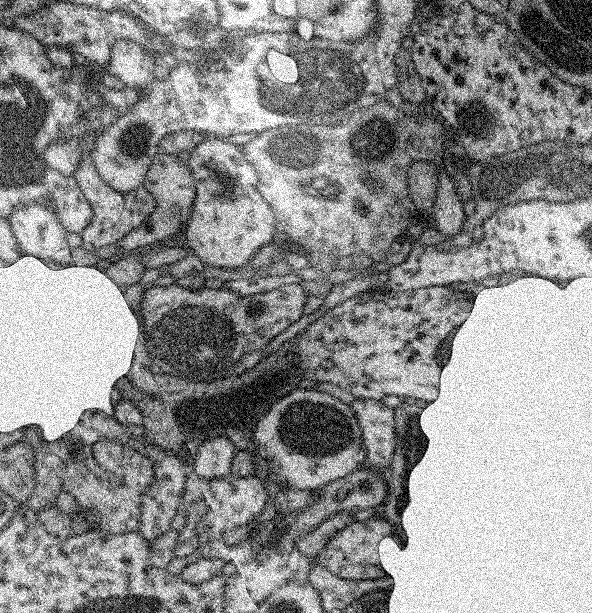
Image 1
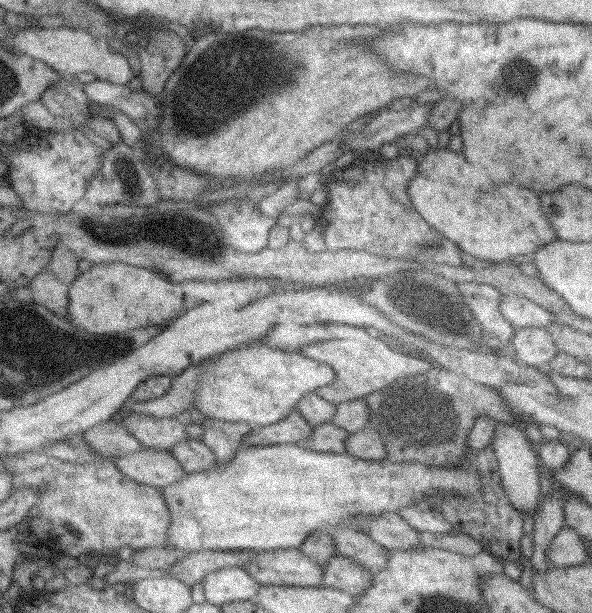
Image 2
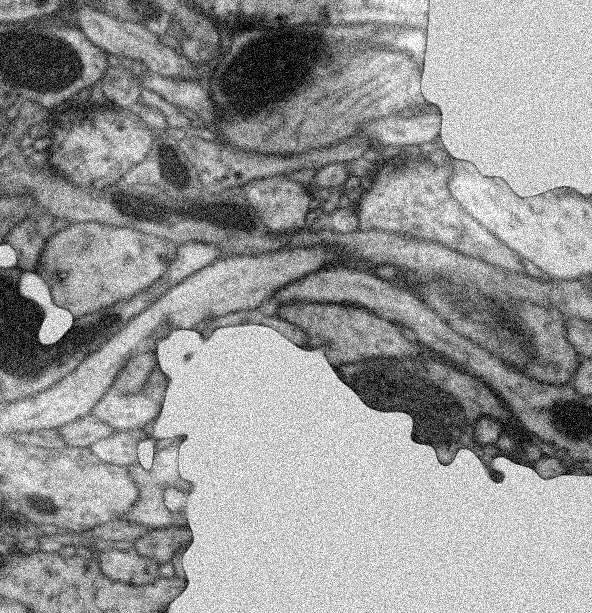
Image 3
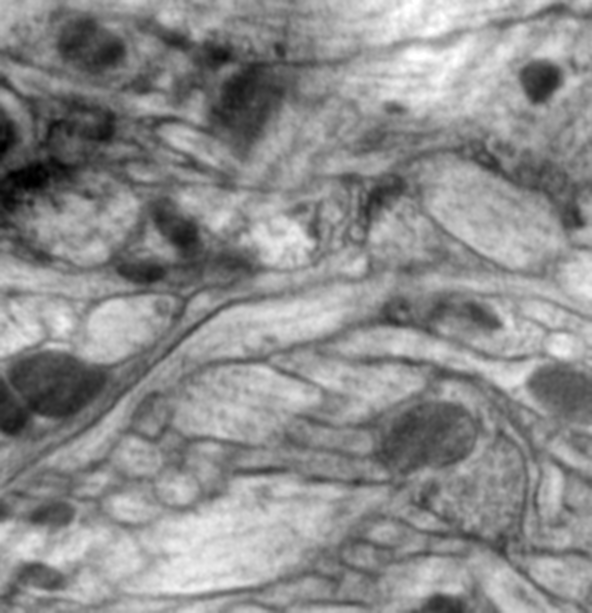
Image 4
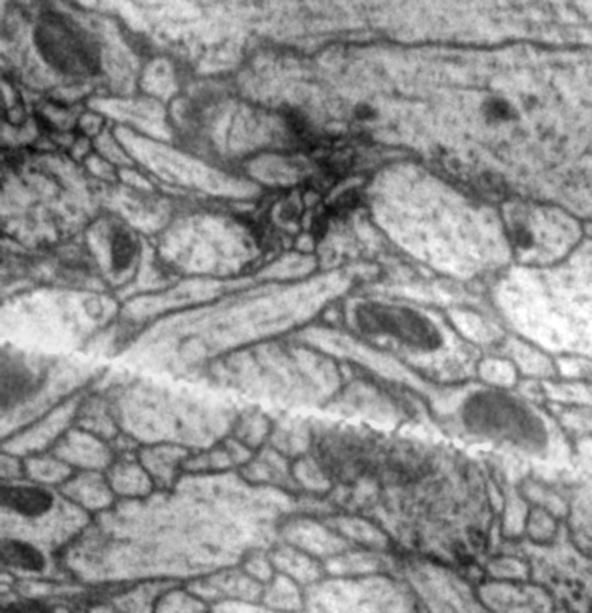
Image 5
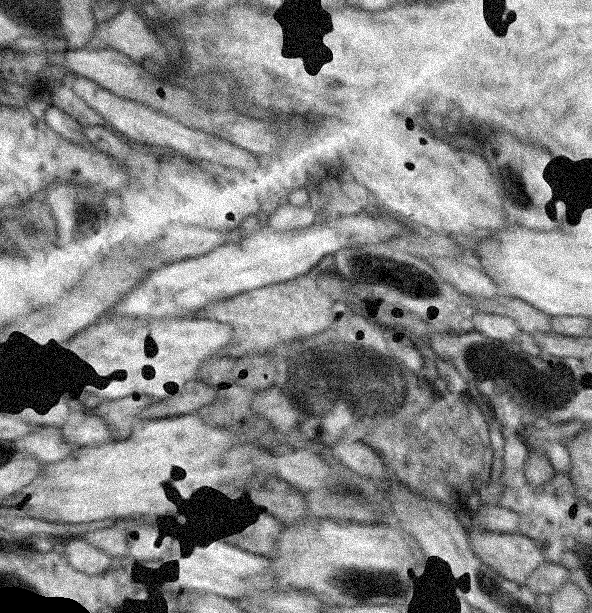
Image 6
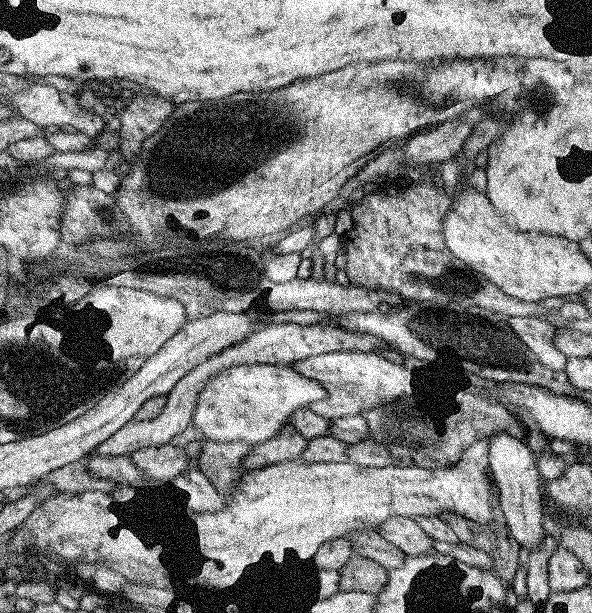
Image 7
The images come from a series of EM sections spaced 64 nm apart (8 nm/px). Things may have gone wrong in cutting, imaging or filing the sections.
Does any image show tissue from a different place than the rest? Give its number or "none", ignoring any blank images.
1

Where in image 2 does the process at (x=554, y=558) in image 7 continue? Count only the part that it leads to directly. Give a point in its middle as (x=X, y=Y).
(x=568, y=549)

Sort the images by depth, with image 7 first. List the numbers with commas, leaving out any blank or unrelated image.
7, 2, 3, 4, 5, 6

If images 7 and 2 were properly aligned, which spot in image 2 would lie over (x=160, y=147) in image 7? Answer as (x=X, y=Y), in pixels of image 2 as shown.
(x=179, y=87)

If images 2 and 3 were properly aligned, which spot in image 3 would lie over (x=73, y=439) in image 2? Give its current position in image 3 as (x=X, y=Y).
(x=58, y=432)

